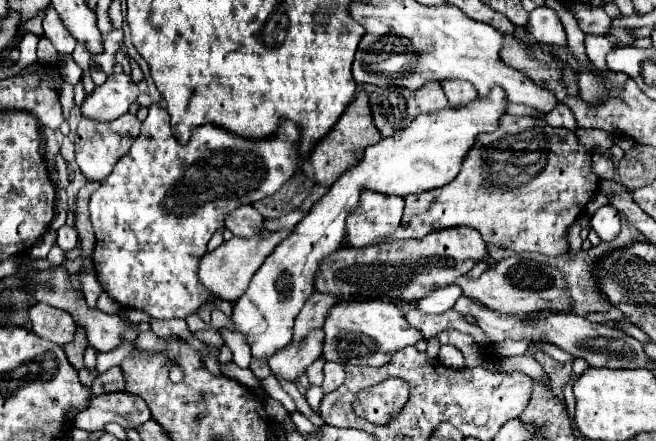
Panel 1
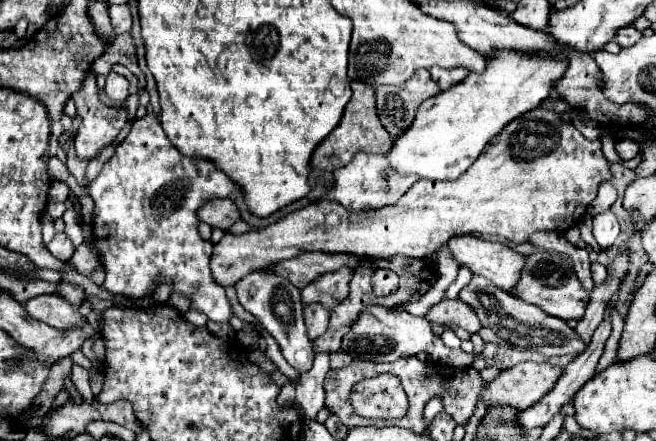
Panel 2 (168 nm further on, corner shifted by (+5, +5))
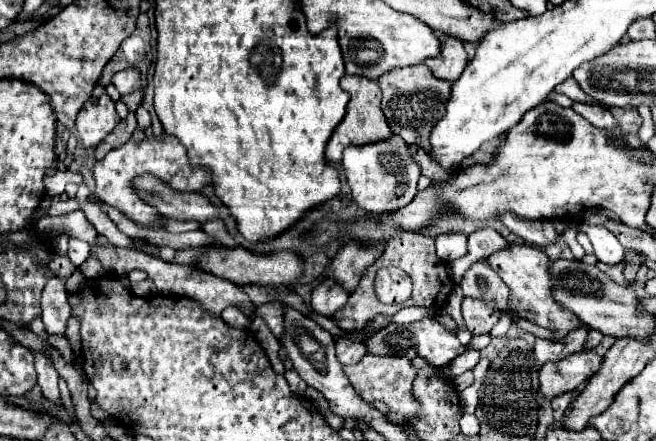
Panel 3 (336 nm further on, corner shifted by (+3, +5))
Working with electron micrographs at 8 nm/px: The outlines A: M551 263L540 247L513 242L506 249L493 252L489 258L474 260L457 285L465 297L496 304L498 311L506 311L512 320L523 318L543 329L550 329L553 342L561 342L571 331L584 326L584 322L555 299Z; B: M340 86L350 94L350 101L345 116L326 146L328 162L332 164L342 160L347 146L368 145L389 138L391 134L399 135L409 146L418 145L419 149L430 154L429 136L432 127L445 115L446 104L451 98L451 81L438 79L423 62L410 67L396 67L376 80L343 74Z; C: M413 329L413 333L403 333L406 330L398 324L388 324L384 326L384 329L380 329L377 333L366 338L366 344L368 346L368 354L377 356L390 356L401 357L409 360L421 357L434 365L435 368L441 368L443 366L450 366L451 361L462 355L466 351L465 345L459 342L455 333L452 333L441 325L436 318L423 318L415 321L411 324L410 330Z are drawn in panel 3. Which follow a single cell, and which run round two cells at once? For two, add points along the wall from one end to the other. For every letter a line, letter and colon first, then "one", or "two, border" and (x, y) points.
A: two, border (488, 258), (488, 264), (499, 275), (508, 290), (509, 303), (507, 307), (518, 318)
B: two, border (376, 79), (381, 92), (380, 108), (392, 133)
C: one

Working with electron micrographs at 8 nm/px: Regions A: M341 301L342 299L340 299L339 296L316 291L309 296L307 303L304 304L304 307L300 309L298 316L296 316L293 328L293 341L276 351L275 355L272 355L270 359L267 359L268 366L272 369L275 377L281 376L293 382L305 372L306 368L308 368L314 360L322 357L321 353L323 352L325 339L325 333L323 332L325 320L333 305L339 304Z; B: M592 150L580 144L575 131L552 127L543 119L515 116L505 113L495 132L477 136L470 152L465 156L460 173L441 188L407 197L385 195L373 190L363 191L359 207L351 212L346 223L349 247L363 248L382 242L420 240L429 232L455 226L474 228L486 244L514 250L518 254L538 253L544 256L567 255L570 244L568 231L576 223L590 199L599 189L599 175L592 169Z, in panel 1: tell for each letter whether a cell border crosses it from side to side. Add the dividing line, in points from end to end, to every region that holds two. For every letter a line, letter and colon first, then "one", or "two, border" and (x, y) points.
A: two, border (322, 329), (315, 328), (303, 339), (292, 341)
B: two, border (406, 198), (399, 225), (386, 241)

